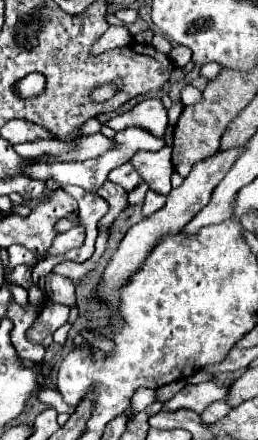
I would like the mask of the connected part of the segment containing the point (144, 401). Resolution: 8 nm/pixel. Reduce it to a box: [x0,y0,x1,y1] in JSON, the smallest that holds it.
[130,389,156,413]

